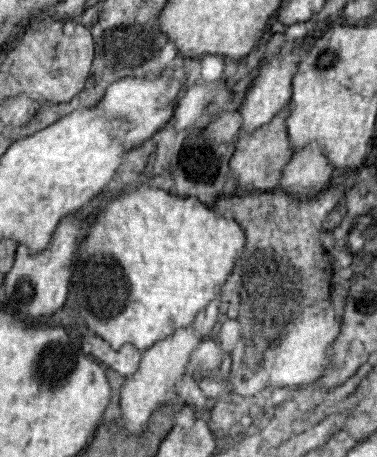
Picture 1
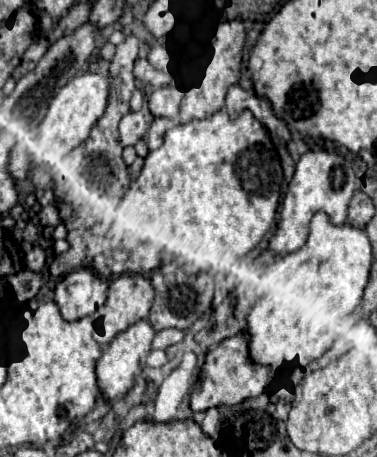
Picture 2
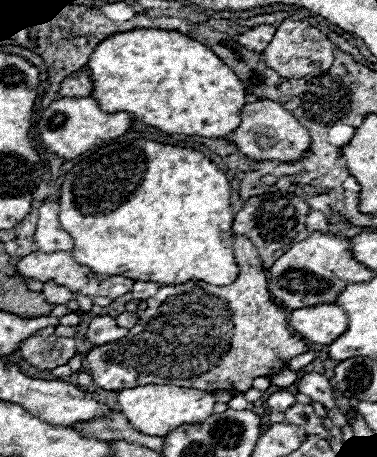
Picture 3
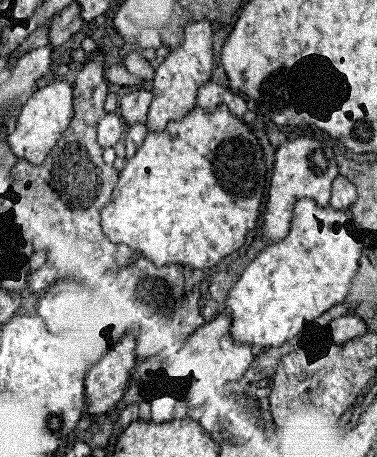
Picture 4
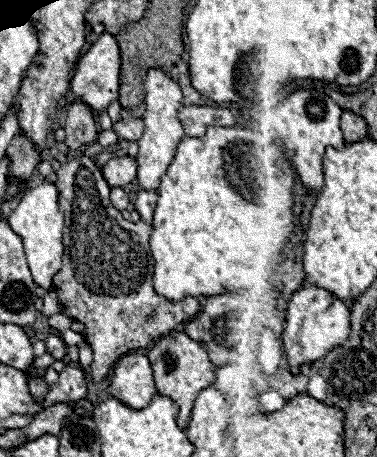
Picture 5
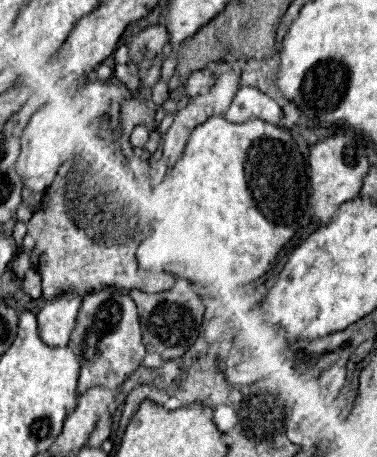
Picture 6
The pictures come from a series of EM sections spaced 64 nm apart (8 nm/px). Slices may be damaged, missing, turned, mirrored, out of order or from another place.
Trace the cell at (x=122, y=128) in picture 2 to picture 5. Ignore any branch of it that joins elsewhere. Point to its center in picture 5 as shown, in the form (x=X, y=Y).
(x=120, y=199)

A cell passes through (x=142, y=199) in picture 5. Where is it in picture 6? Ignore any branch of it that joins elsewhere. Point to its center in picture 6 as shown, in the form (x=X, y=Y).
(x=160, y=171)

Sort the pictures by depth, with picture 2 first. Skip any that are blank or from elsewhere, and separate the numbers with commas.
2, 4, 1, 5, 3, 6

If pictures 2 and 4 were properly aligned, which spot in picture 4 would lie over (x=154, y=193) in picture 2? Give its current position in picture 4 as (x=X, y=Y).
(x=135, y=194)

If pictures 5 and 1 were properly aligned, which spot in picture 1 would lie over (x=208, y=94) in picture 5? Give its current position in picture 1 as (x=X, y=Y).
(x=99, y=376)

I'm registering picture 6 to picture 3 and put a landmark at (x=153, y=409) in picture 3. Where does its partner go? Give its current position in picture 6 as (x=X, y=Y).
(x=57, y=127)

